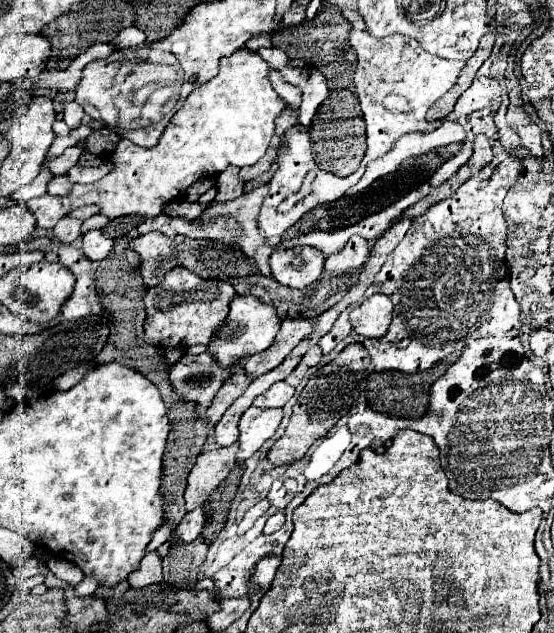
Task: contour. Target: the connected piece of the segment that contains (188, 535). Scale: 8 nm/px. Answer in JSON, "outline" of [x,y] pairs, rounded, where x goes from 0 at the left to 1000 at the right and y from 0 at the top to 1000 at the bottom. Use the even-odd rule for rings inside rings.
{"outline":[[[356,801],[352,807],[341,807],[341,810],[330,817],[330,823],[319,829],[316,842],[319,842],[319,848],[323,848],[330,858],[345,858],[345,855],[352,855],[352,852],[363,845],[366,826],[370,826],[366,804]]]}

